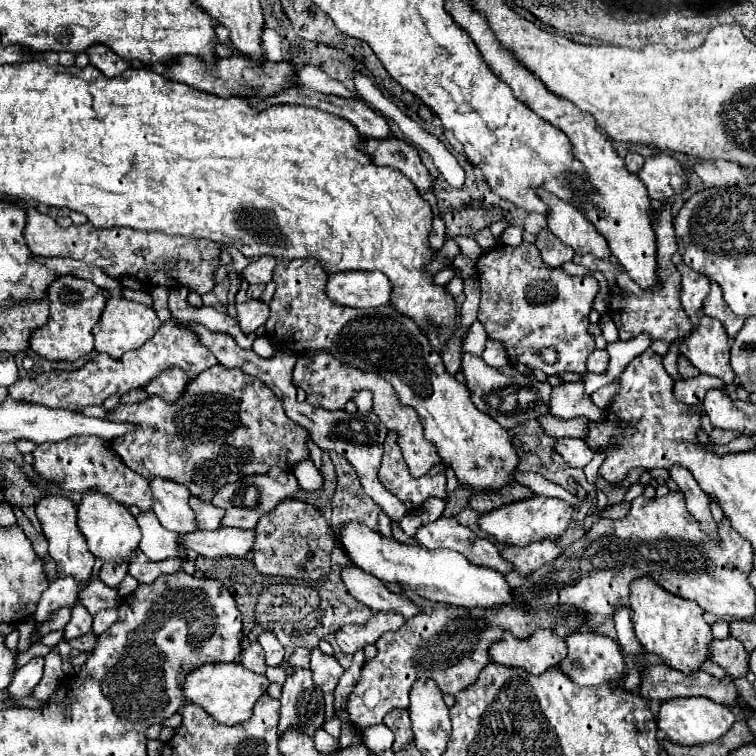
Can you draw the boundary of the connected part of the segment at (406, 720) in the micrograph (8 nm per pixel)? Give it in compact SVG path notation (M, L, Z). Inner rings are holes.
M392 709L386 717L384 717L384 725L392 729L394 733L394 747L396 751L400 751L408 741L412 741L412 727L410 727L410 717L406 709Z

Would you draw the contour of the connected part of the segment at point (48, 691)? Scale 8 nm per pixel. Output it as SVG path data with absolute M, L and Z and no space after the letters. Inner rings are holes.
M52 647L52 651L46 655L44 677L42 677L42 679L40 679L40 683L34 687L34 691L32 691L32 695L30 695L30 697L38 699L38 701L46 701L46 699L54 693L54 689L58 687L58 683L60 683L60 681L62 681L62 677L64 677L64 673L62 673L60 665L62 665L60 651L58 651L56 647Z

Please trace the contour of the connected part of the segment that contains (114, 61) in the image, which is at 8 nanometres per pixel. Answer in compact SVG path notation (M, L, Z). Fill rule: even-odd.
M92 45L86 49L86 53L90 57L90 63L94 67L98 67L106 77L116 77L130 67L128 61L124 61L122 57L112 53L112 49L108 49L106 45Z

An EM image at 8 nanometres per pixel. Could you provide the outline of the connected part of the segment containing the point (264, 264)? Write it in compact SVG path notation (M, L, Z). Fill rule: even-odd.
M264 255L256 261L250 261L250 265L242 271L242 277L248 283L270 283L274 267L276 267L276 259L270 255Z

